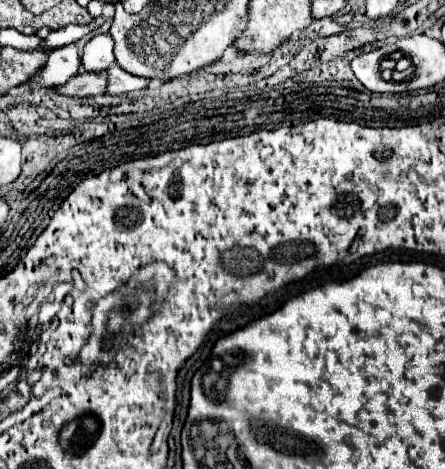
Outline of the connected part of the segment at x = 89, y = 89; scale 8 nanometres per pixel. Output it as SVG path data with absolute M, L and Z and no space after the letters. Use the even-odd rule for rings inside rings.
M81 71L75 79L67 81L65 85L57 87L61 95L67 97L89 97L89 95L101 95L107 91L107 73L89 73Z

